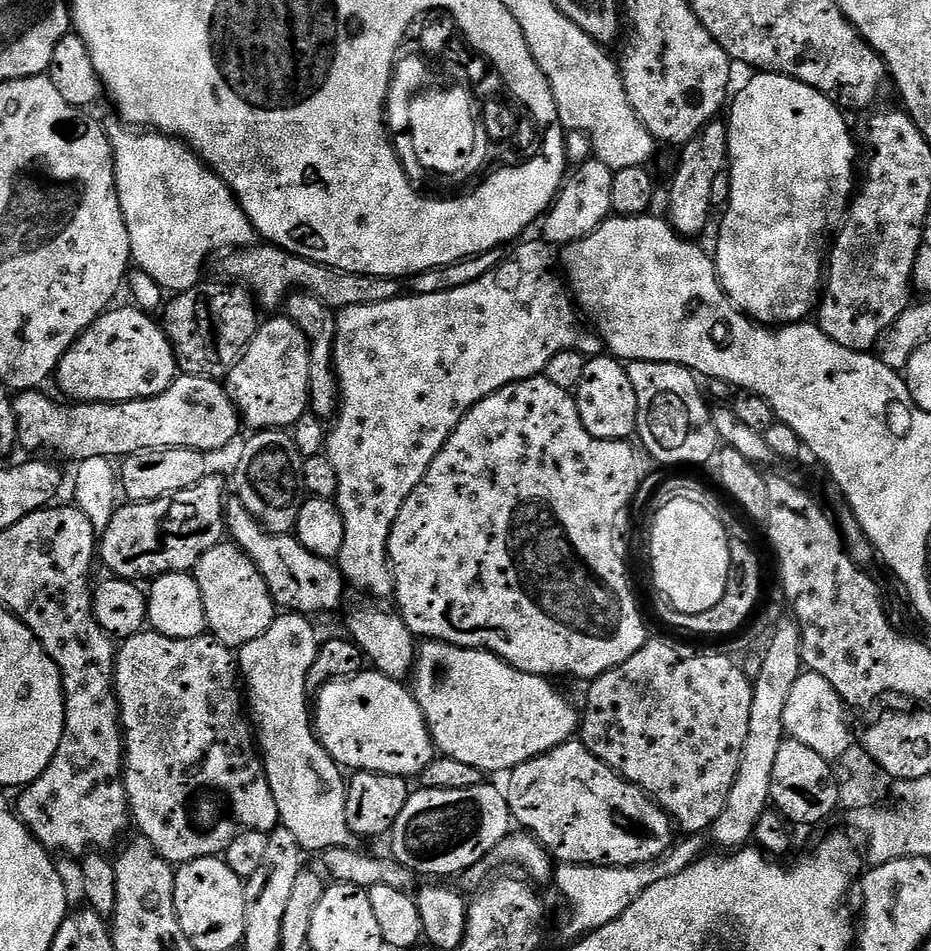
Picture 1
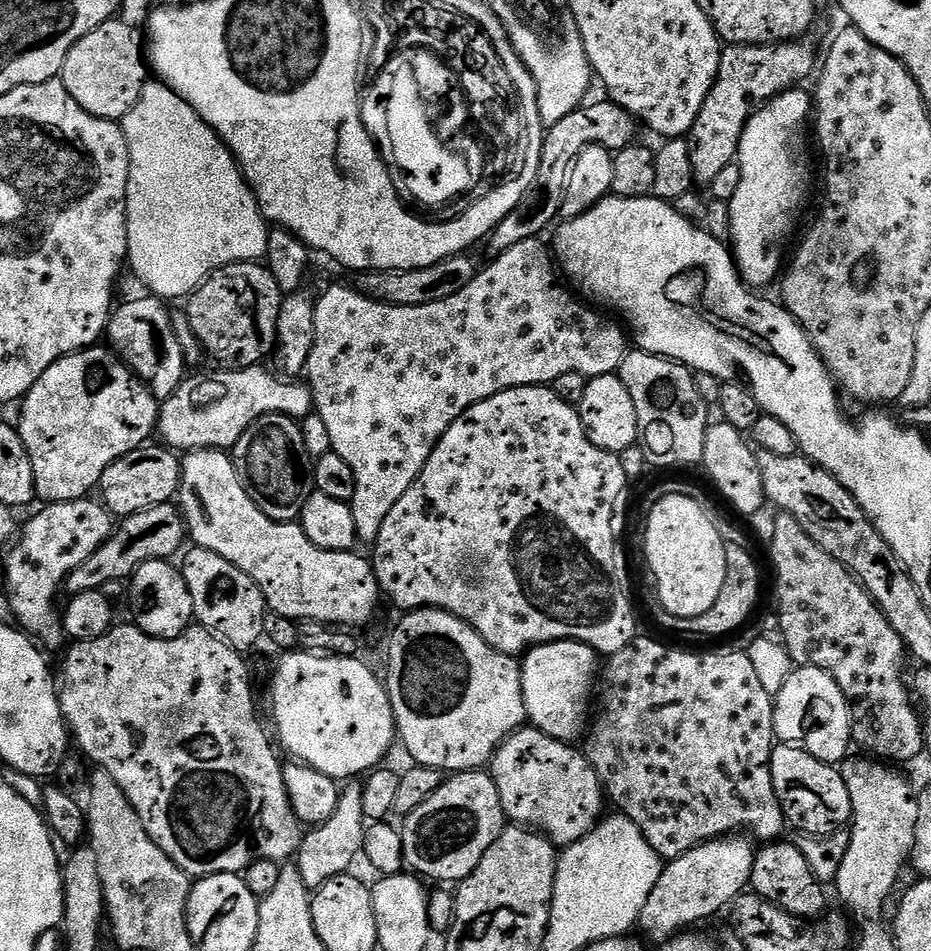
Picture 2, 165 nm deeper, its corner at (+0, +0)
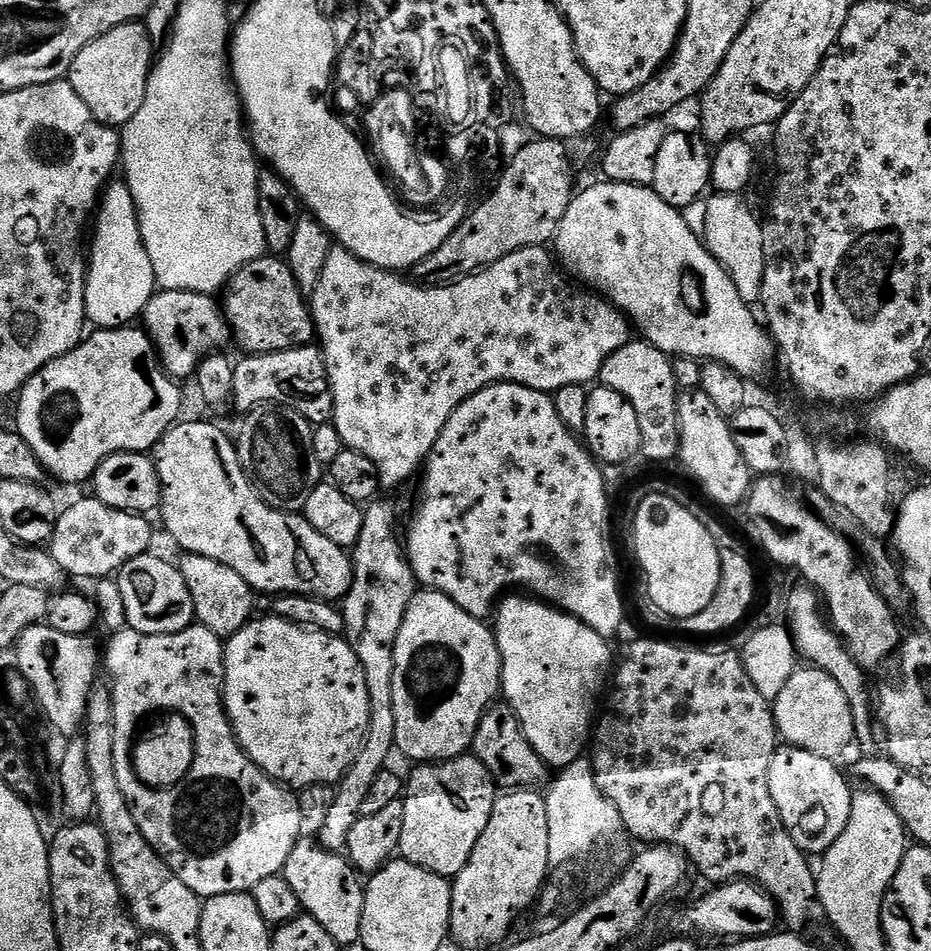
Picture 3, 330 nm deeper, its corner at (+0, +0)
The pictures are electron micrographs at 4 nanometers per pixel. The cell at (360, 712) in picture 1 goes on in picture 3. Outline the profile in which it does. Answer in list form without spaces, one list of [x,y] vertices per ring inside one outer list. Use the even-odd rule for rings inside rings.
[[[271,614],[265,616],[265,620],[259,620],[259,618],[249,620],[246,627],[235,632],[233,636],[227,637],[224,644],[223,693],[224,708],[228,711],[228,720],[232,724],[232,729],[236,731],[236,739],[243,746],[244,753],[272,779],[280,781],[285,786],[295,786],[297,789],[304,788],[307,784],[335,785],[352,765],[357,752],[360,751],[361,744],[364,742],[364,733],[368,730],[370,694],[366,690],[366,674],[347,639],[331,636],[325,632],[310,632]]]

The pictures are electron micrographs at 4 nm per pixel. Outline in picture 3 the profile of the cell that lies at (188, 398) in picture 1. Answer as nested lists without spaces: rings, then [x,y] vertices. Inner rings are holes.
[[[290,347],[281,352],[248,354],[234,370],[232,404],[247,414],[259,404],[281,404],[294,409],[312,425],[326,424],[332,419],[332,391],[324,365],[324,354],[319,347]]]

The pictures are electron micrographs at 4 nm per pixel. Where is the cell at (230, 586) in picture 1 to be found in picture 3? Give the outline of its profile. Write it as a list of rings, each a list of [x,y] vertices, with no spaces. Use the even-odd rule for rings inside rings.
[[[193,552],[181,555],[178,567],[186,586],[190,590],[190,598],[194,598],[196,620],[204,628],[221,638],[233,636],[238,630],[248,625],[253,619],[252,599],[254,593],[242,574],[230,570],[230,566],[222,566],[222,562],[214,562],[214,558],[199,556]]]

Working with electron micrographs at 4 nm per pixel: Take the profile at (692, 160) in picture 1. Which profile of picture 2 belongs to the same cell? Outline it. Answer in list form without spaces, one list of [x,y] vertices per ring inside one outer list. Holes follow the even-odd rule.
[[[777,42],[775,44],[734,44],[720,54],[720,65],[714,86],[702,102],[702,110],[686,141],[690,154],[692,178],[697,185],[711,186],[714,177],[725,166],[737,163],[740,139],[748,119],[763,104],[768,104],[780,92],[803,85],[808,75],[818,68],[818,56],[808,42]]]

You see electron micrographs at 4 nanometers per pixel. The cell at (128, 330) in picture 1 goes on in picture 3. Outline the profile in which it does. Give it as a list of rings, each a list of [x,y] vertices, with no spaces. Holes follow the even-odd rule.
[[[160,290],[150,298],[143,310],[142,327],[151,338],[165,372],[177,382],[184,382],[187,376],[188,379],[195,377],[196,368],[204,357],[227,349],[227,344],[230,344],[228,320],[224,317],[221,305],[212,300],[215,299],[203,292]]]

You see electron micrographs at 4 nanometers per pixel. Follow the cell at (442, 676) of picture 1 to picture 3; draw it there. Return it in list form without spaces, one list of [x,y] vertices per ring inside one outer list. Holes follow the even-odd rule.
[[[417,591],[410,606],[406,606],[406,618],[402,618],[402,630],[398,630],[398,642],[394,642],[394,734],[397,753],[416,760],[412,762],[439,762],[465,755],[471,749],[472,739],[485,712],[493,707],[502,692],[502,658],[495,631],[486,625],[484,620],[466,614],[462,606],[441,592]]]

